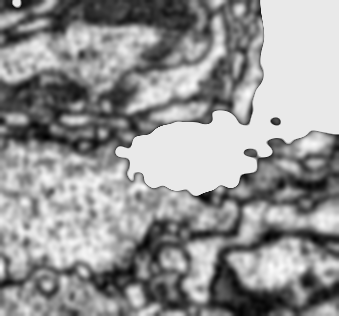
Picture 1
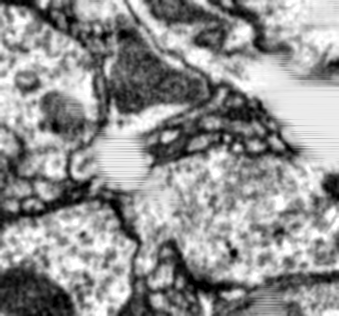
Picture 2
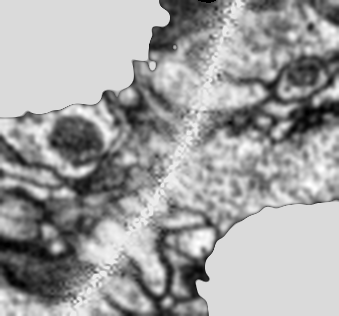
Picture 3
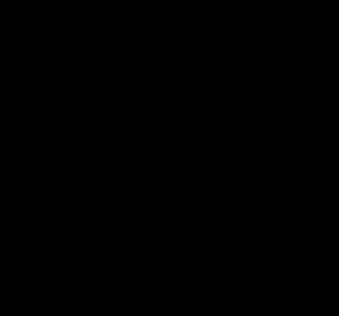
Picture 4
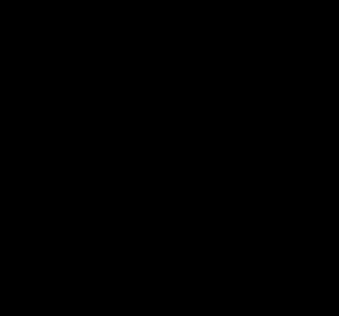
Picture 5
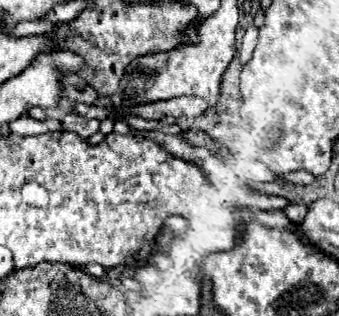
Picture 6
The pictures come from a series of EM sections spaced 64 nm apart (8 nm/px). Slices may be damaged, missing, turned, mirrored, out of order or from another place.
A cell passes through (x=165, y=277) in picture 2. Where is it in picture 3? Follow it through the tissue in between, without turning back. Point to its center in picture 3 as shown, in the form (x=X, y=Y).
(x=195, y=243)

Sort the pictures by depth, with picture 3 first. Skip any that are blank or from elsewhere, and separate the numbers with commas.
3, 1, 6, 2

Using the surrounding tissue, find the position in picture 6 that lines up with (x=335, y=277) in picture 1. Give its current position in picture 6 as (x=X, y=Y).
(x=329, y=287)

